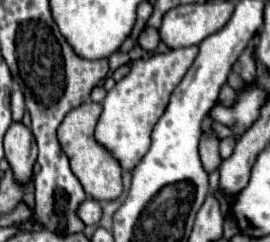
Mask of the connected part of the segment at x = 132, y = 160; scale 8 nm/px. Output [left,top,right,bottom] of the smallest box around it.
[94,46,198,170]

